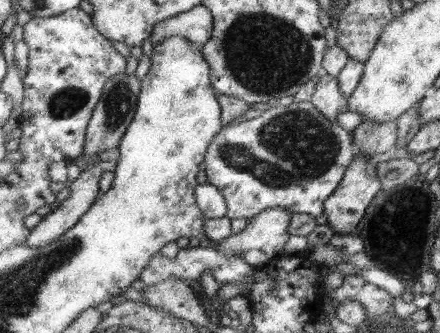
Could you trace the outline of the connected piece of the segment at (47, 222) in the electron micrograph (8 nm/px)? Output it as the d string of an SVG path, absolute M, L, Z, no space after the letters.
M98 160L97 164L81 171L79 176L69 183L70 195L68 195L68 198L62 201L57 209L48 213L46 216L43 216L42 220L34 228L30 229L30 234L28 235L25 244L28 245L28 247L44 246L76 226L76 223L86 215L88 209L101 195L98 183L100 182L100 178L102 178L102 174L104 174L104 172L114 172L116 165L116 162Z

